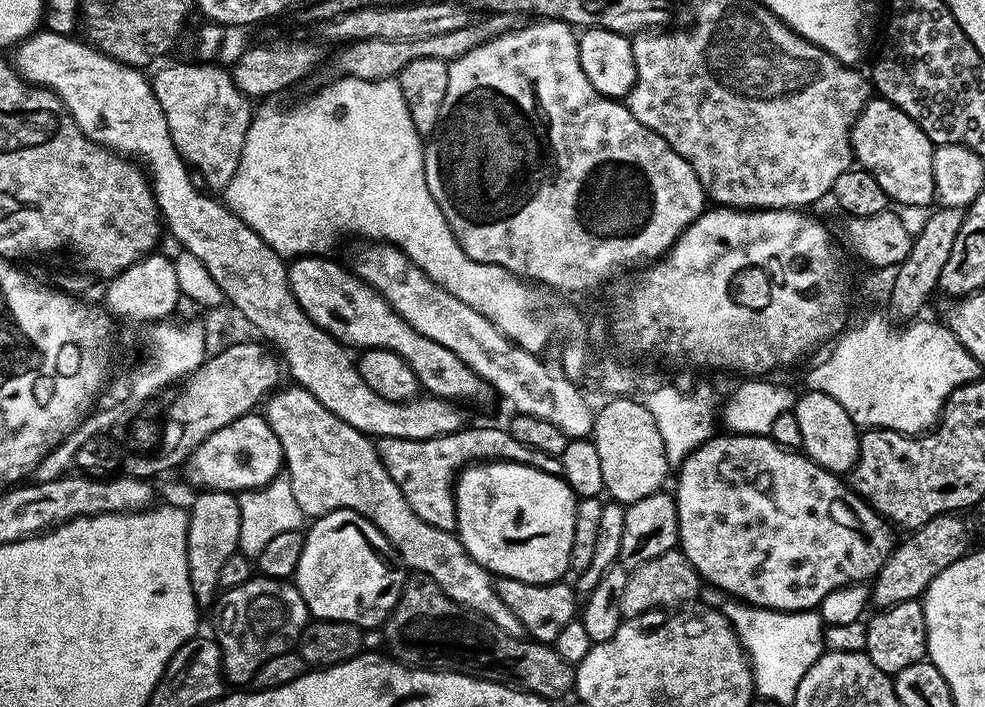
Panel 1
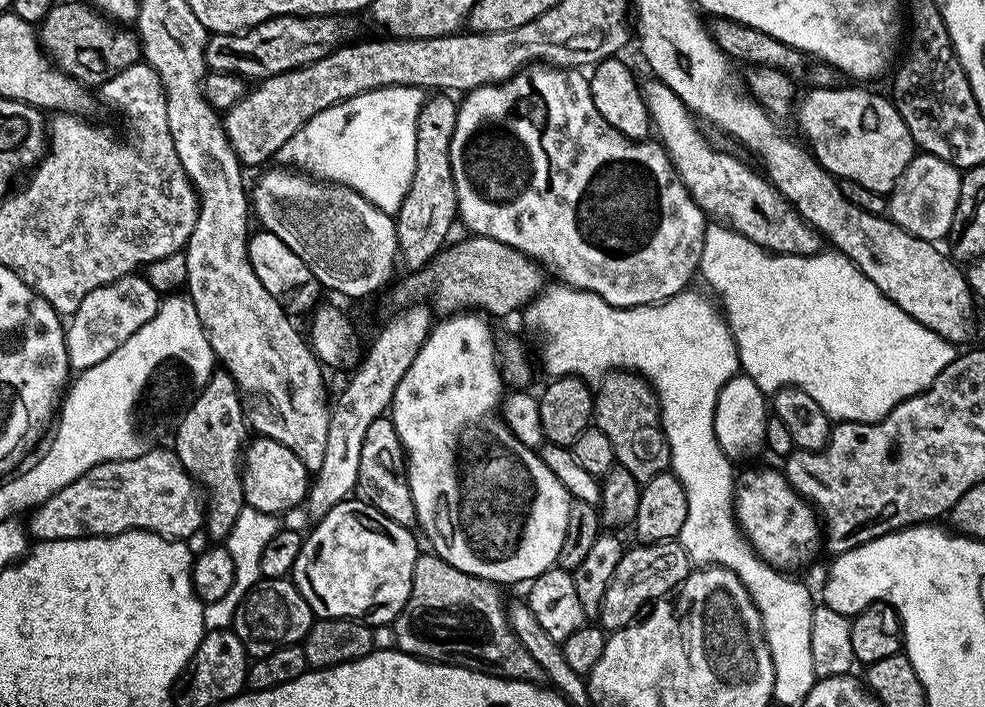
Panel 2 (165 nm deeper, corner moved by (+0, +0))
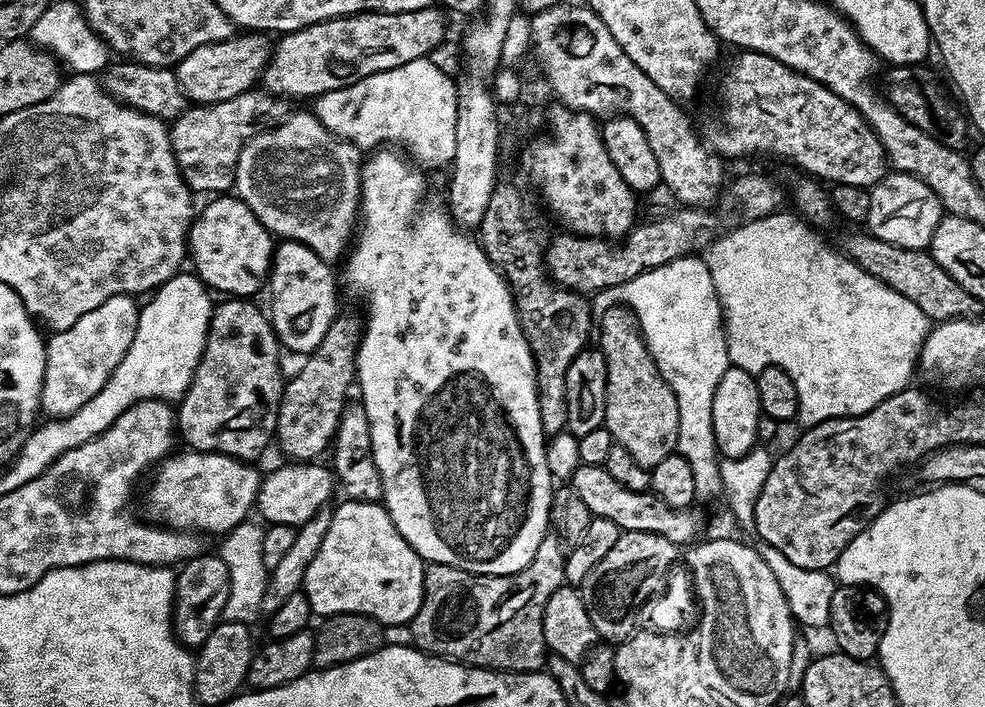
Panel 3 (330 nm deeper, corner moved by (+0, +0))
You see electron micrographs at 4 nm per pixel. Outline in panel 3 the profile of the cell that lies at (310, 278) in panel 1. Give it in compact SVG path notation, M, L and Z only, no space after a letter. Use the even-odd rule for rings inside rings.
M220 194L212 200L204 209L199 209L198 215L193 219L191 228L188 229L187 255L190 257L191 267L195 275L213 293L227 294L232 298L252 298L260 287L265 287L272 271L272 253L274 251L274 237L265 228L264 223L246 206L246 202L235 194Z

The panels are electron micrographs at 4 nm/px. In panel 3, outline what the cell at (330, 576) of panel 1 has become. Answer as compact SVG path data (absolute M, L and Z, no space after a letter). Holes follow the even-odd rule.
M345 499L334 508L330 530L304 572L302 591L317 617L343 612L372 616L381 624L408 624L422 606L425 561L402 538L380 502Z

